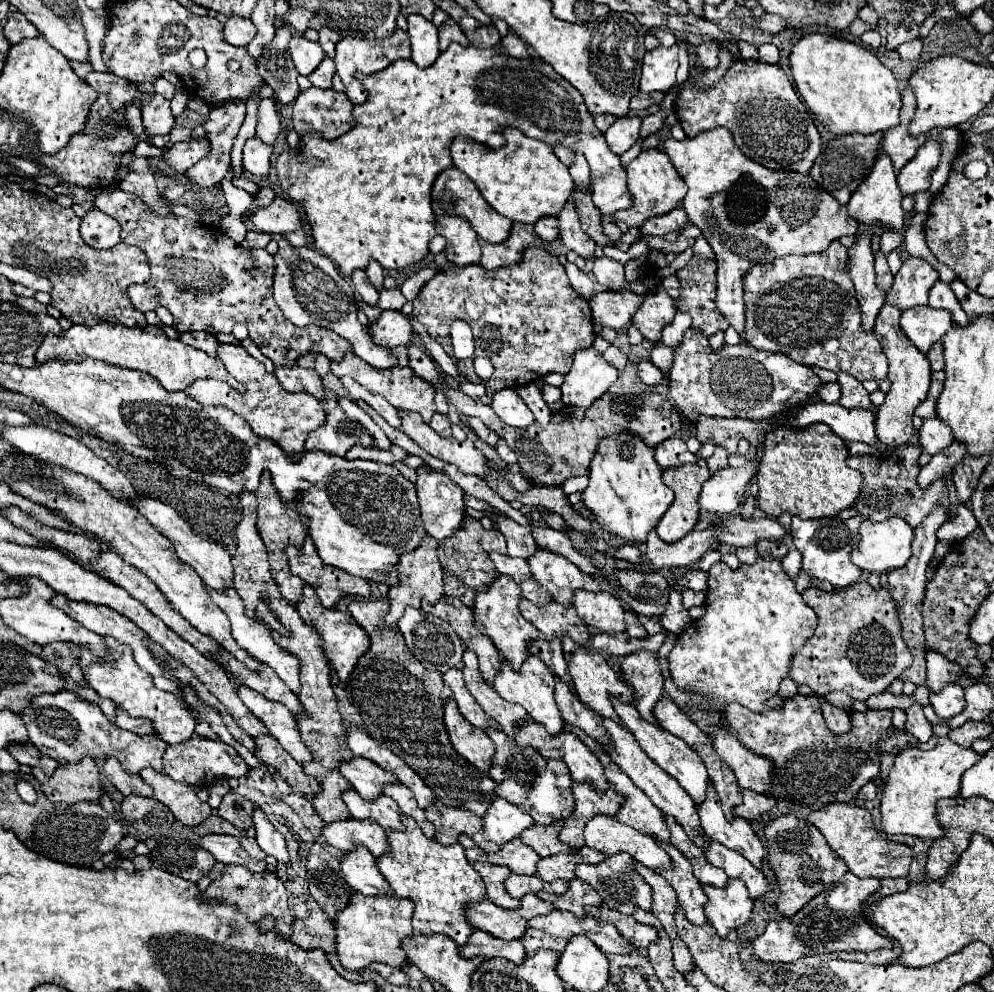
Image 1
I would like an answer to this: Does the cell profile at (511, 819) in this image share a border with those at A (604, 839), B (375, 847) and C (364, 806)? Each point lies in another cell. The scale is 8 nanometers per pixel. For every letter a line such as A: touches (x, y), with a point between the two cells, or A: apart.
A: apart
B: apart
C: apart

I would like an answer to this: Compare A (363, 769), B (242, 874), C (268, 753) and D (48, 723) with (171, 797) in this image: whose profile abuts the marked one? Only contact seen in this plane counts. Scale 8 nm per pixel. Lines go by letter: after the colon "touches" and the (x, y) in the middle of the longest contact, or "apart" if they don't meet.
A: apart
B: apart
C: apart
D: touches (151, 767)

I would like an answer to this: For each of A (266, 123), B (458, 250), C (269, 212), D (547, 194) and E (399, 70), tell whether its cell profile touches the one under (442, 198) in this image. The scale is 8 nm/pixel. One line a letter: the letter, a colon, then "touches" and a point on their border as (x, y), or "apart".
A: apart
B: touches (461, 217)
C: apart
D: touches (482, 194)
E: touches (431, 189)

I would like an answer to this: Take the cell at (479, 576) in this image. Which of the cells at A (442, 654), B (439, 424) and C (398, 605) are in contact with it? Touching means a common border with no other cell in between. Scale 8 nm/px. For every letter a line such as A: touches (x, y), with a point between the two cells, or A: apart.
A: apart
B: apart
C: touches (439, 561)

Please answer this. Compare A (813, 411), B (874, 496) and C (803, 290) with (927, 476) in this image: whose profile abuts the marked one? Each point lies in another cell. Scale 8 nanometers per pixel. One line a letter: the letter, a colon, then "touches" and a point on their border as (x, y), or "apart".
A: apart
B: touches (929, 483)
C: apart

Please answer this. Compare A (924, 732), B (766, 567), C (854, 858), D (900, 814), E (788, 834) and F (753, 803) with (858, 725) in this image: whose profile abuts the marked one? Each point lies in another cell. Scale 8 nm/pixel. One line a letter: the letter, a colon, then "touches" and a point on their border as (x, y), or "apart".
A: touches (912, 735)
B: touches (747, 707)
C: touches (827, 805)
D: touches (909, 748)
E: touches (792, 815)
F: touches (773, 798)

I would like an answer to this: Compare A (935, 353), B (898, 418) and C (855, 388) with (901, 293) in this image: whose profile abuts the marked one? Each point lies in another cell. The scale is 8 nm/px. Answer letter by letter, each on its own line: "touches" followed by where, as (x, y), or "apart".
A: apart
B: touches (894, 306)
C: apart

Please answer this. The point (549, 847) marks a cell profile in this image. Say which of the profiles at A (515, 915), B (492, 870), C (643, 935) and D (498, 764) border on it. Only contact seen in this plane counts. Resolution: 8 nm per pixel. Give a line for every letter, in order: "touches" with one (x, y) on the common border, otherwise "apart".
A: apart
B: apart
C: apart
D: touches (548, 824)

